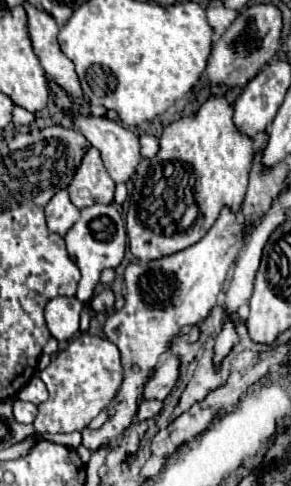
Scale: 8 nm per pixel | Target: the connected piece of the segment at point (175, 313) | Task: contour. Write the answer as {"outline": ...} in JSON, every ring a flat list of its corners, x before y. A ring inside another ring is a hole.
{"outline":[[223,209,215,225,207,231,207,235,199,243,175,255,149,261,149,263,131,263,127,267,125,305,123,309,115,311,105,323,107,339,113,341,121,351,125,379,117,393,113,417,99,431,91,431,91,429,81,431,81,445,85,445,89,451,99,449,101,445,111,445,135,421,141,389,149,379,151,371,155,369,159,357,167,351,169,343,177,335,179,327,197,325,209,315,211,307,215,307,217,295,223,289,227,273,235,263,237,253,243,247,243,241,245,241,243,229,245,227,237,223,237,215,231,213,229,209],[133,365,139,365,141,371,133,373,131,371]]}

